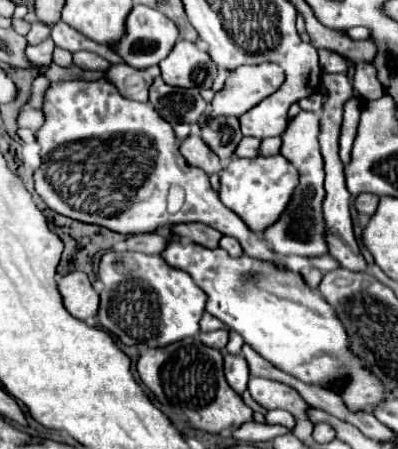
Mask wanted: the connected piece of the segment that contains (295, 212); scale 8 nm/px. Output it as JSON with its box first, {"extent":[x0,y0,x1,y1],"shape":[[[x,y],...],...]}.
{"extent":[263,112,329,256],"shape":[[[299,112],[299,116],[295,116],[289,124],[287,130],[283,134],[283,146],[281,146],[281,154],[295,164],[295,168],[299,170],[299,184],[293,192],[293,198],[289,200],[285,212],[279,216],[279,220],[275,224],[271,224],[263,236],[269,240],[271,248],[281,254],[281,256],[289,256],[289,254],[299,254],[299,256],[325,256],[329,254],[329,246],[325,240],[325,218],[323,214],[323,198],[325,198],[325,188],[323,188],[323,158],[319,152],[319,118],[315,114],[309,112]]]}

